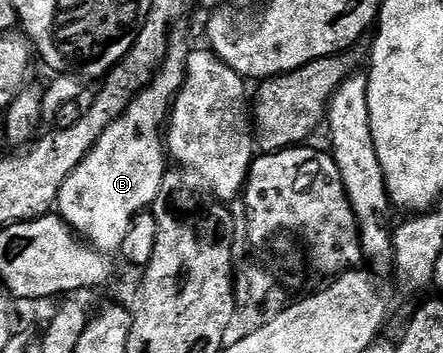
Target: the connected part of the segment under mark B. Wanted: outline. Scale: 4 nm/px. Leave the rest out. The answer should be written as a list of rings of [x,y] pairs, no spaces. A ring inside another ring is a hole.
[[[181,69],[158,71],[151,85],[138,93],[129,108],[99,137],[97,144],[71,173],[71,177],[63,181],[63,189],[59,189],[56,210],[84,242],[96,247],[98,251],[116,252],[123,245],[123,237],[127,235],[127,229],[131,227],[134,215],[140,215],[142,211],[152,208],[155,197],[159,197],[159,189],[163,185],[167,170],[165,164],[167,151],[162,146],[163,128],[170,114],[171,101],[176,98],[184,79],[185,72]]]

